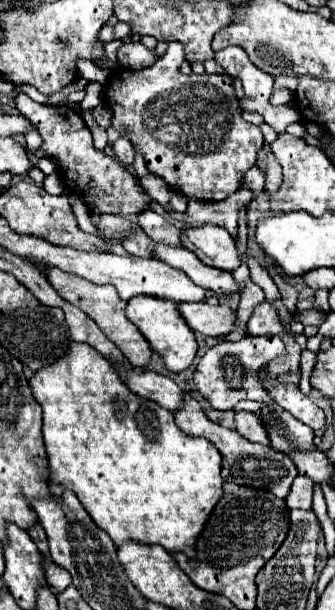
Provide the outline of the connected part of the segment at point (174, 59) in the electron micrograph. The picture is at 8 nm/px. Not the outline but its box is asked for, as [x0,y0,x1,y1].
[105,48,263,200]

